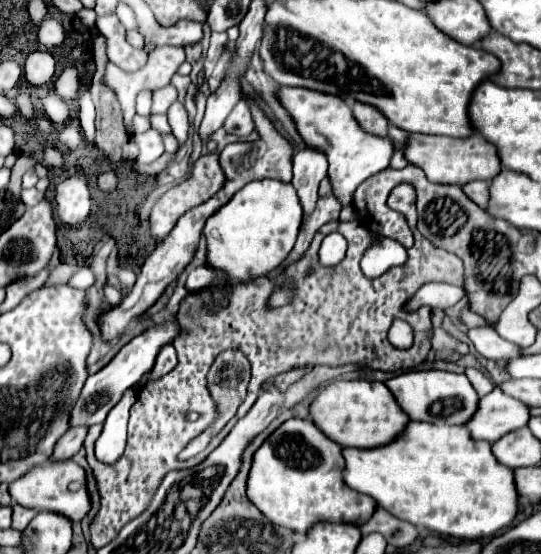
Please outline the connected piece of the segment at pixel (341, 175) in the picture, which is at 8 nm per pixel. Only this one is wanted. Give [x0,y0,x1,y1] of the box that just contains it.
[275,86,393,206]

